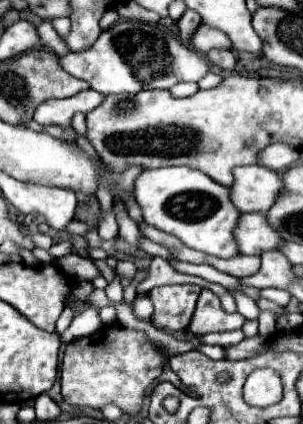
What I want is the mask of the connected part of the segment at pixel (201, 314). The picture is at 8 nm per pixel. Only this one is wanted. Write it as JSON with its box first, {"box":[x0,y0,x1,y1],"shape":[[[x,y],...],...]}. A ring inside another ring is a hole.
{"box":[189,290,245,336],"shape":[[[201,290],[189,330],[199,336],[199,334],[209,334],[209,332],[237,330],[243,326],[243,322],[245,322],[245,318],[241,314],[223,312],[219,298],[211,290]]]}

